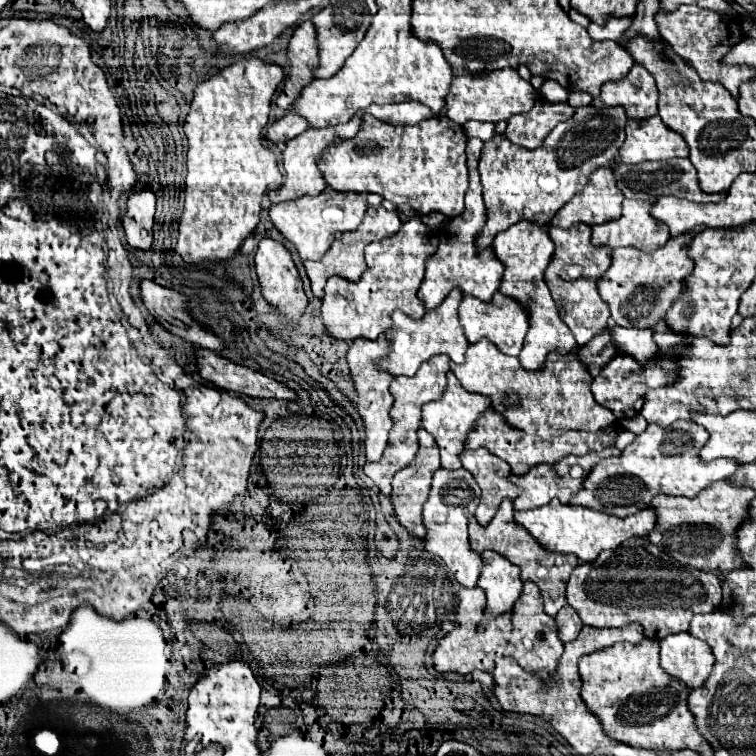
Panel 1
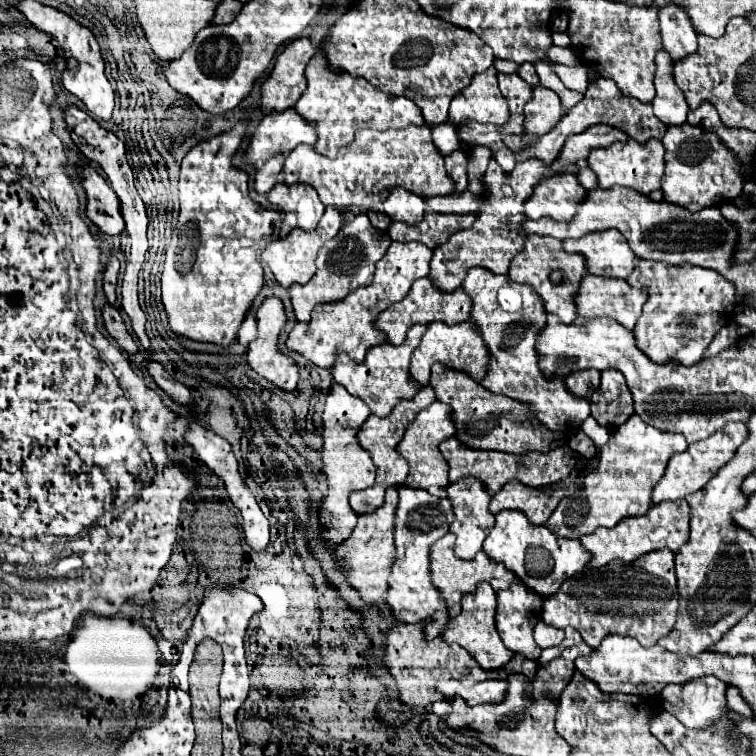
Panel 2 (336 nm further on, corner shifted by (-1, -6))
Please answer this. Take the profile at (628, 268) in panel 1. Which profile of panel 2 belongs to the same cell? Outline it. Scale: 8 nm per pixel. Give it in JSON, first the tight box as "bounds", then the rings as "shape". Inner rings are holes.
{"bounds":[575,273,647,331],"shape":[[[587,273],[581,279],[581,285],[579,285],[577,295],[575,295],[575,307],[577,307],[579,317],[583,317],[583,319],[607,317],[607,319],[621,323],[629,331],[635,327],[645,301],[647,301],[647,295],[643,295],[643,291],[635,291],[635,287],[629,287],[627,281],[623,281],[623,279],[603,279],[603,277],[595,277],[591,273]]]}

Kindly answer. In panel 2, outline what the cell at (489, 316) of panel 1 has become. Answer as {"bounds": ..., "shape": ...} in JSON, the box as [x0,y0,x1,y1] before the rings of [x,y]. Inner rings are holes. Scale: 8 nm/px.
{"bounds":[409,321,487,387],"shape":[[[469,321],[459,323],[455,327],[447,327],[445,323],[431,323],[427,327],[427,331],[423,333],[419,347],[411,355],[411,365],[409,365],[411,379],[417,385],[425,387],[429,369],[437,361],[443,363],[447,369],[455,369],[455,371],[463,371],[463,373],[471,375],[471,379],[475,379],[479,383],[483,379],[485,371],[487,371],[487,347],[485,347],[477,327],[473,323],[469,323]]]}

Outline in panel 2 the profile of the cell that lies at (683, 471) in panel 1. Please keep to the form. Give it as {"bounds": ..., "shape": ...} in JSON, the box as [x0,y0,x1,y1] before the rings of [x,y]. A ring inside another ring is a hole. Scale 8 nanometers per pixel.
{"bounds":[545,415,687,539],"shape":[[[631,415],[631,419],[619,425],[609,441],[599,447],[599,465],[585,477],[583,489],[579,489],[575,497],[565,497],[545,527],[557,537],[579,539],[579,535],[587,535],[597,527],[615,527],[627,517],[643,515],[653,505],[651,487],[663,477],[667,459],[685,449],[687,441],[683,435],[659,431],[643,423],[639,415]]]}

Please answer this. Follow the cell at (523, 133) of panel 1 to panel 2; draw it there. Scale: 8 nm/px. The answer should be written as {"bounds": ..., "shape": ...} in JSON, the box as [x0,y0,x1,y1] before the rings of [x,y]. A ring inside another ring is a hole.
{"bounds":[503,85,563,151],"shape":[[[537,85],[533,87],[533,99],[525,105],[525,120],[521,135],[505,135],[503,142],[512,151],[519,151],[531,143],[531,139],[539,139],[555,127],[555,123],[563,117],[561,99],[555,91]]]}

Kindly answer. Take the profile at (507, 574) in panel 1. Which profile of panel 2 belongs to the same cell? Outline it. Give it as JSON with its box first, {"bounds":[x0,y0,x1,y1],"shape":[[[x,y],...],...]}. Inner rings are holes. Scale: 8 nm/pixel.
{"bounds":[441,583,515,671],"shape":[[[479,583],[475,593],[463,597],[461,605],[463,605],[461,613],[447,623],[441,637],[447,643],[457,643],[463,649],[467,649],[469,655],[487,671],[493,671],[493,669],[499,669],[499,667],[507,665],[515,653],[503,647],[501,639],[499,639],[499,633],[495,629],[495,591],[491,591],[491,585],[489,583]]]}

